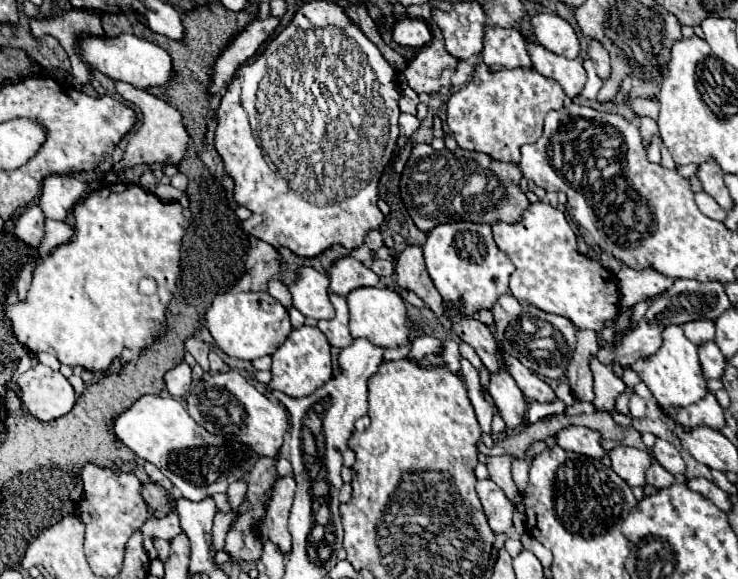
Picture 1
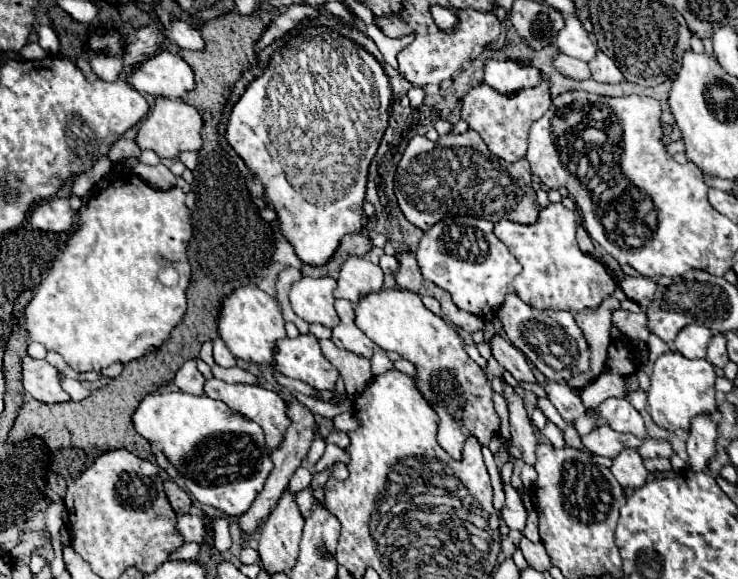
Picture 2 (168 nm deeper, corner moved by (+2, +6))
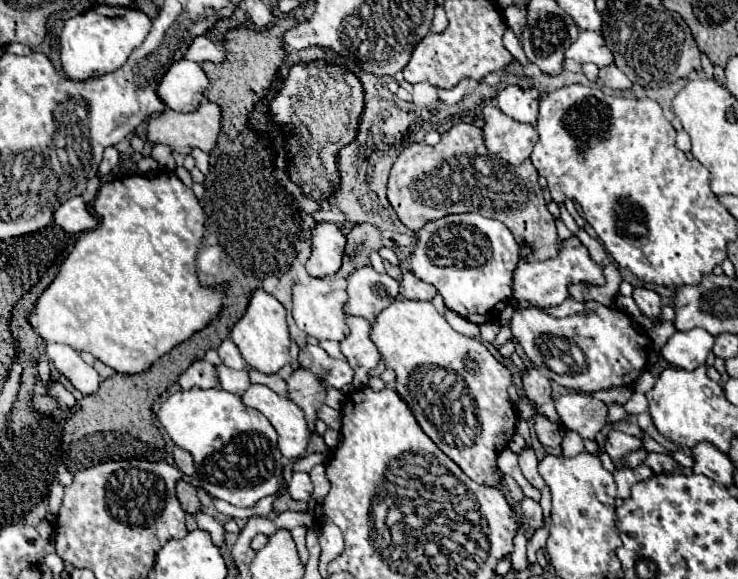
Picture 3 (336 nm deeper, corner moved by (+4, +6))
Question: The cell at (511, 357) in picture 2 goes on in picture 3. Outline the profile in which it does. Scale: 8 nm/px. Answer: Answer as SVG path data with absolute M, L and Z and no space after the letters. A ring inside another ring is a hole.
M535 367L521 371L521 381L523 381L525 395L535 403L537 411L547 415L551 421L559 421L555 413L555 403L551 397L551 381L543 373L539 373Z

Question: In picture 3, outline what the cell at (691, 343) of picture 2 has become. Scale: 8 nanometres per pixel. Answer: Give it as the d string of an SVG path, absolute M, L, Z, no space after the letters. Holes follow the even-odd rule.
M691 329L687 333L673 333L671 339L661 349L661 355L667 363L677 365L681 369L697 369L705 363L711 353L715 337L711 337L705 329Z

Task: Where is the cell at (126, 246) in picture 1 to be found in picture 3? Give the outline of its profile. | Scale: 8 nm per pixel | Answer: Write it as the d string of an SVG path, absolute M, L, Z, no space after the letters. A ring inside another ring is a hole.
M159 173L153 179L143 177L143 175L133 175L133 177L125 177L125 179L101 185L99 193L95 197L95 203L93 203L93 213L99 217L99 225L95 229L91 229L91 231L85 231L77 239L73 251L69 253L69 257L59 267L57 277L51 281L51 285L37 299L37 303L35 303L33 311L31 311L29 323L37 331L37 335L47 343L65 343L65 345L73 347L75 351L89 351L95 359L107 363L117 373L139 373L139 371L149 369L161 355L169 353L175 345L179 345L181 341L189 339L193 333L201 331L217 315L217 311L221 309L221 299L223 299L221 287L205 289L205 287L199 285L197 275L195 275L195 255L197 255L199 243L203 239L203 221L205 221L203 209L201 209L197 197L193 195L193 191L189 187L185 187L177 179L175 173Z

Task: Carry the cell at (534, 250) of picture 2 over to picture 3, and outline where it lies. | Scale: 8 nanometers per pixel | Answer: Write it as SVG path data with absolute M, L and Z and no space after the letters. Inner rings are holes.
M573 235L571 239L559 241L559 255L545 261L525 261L525 253L531 253L531 245L519 243L519 263L513 273L513 299L515 301L529 301L535 307L547 309L557 307L569 297L569 285L573 283L587 283L587 285L605 285L603 265L595 263L583 247L583 243Z

